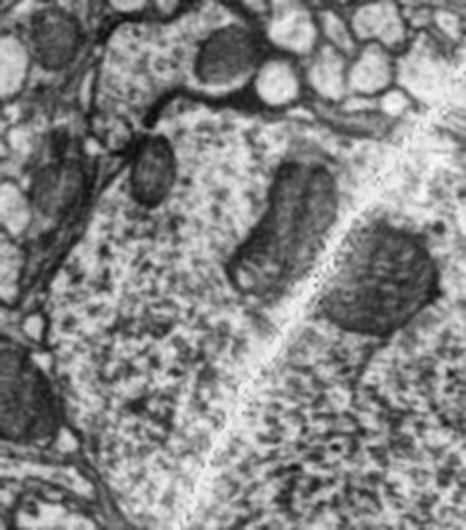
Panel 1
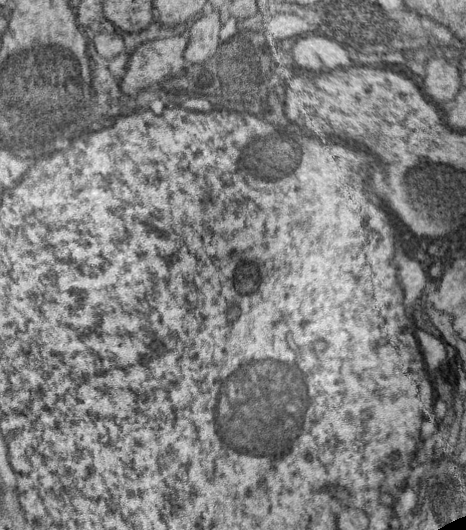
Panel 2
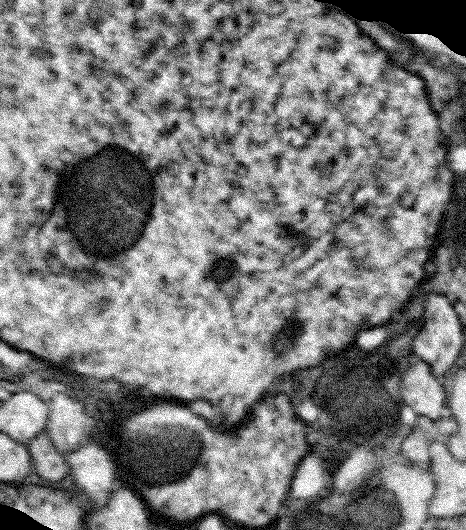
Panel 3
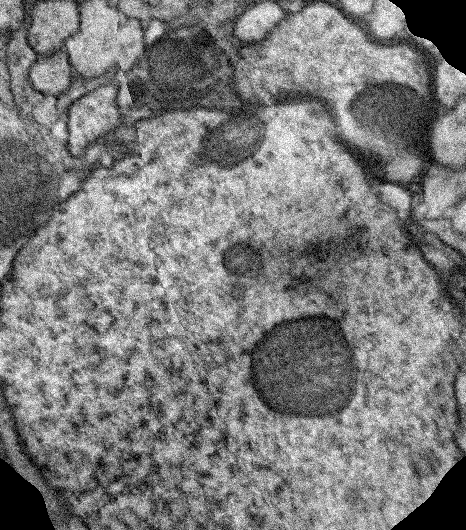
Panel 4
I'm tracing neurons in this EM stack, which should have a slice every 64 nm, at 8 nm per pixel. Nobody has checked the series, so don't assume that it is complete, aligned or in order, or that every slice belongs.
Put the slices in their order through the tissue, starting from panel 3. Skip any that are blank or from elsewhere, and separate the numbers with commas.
3, 2, 4, 1

